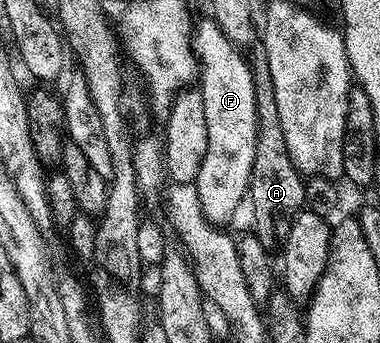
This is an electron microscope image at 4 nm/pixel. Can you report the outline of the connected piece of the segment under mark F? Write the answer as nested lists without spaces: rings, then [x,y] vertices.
[[[211,18],[205,20],[197,19],[192,29],[192,50],[196,53],[196,63],[198,65],[198,87],[202,98],[204,99],[204,109],[206,110],[206,158],[202,158],[202,170],[198,170],[198,178],[196,179],[196,189],[198,190],[198,198],[202,202],[205,214],[209,220],[213,222],[224,222],[220,220],[228,220],[232,216],[232,212],[236,212],[240,208],[240,203],[245,203],[248,194],[248,183],[252,180],[252,163],[254,162],[254,154],[256,153],[256,99],[254,98],[254,82],[252,81],[252,70],[249,61],[246,59],[237,45],[230,42],[230,38],[226,36],[216,25],[216,21]]]

